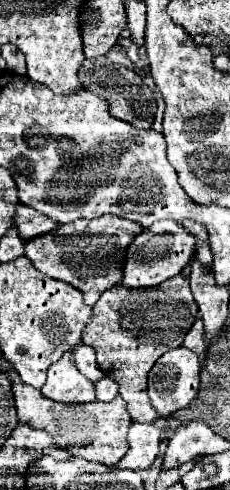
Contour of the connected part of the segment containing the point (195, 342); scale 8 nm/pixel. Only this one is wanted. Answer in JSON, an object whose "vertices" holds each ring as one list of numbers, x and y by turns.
{"vertices":[[194,322,192,324,192,328,186,334,182,346,188,348,188,350,194,350,200,356,206,352,206,346,204,346,204,326,202,326,202,322]]}

